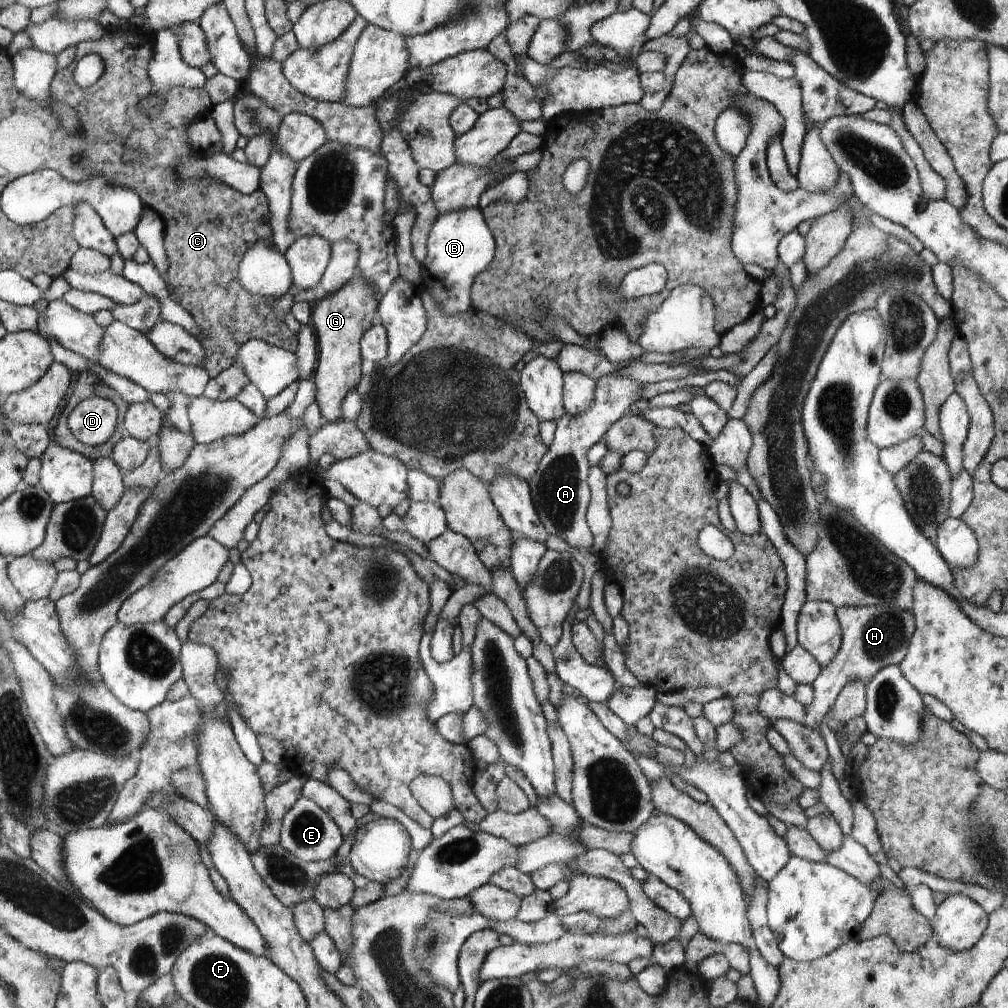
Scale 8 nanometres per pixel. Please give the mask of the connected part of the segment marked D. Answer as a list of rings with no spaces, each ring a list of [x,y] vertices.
[[[89,397],[72,410],[68,417],[68,428],[76,440],[88,446],[100,446],[114,434],[118,418],[118,408],[112,400]]]

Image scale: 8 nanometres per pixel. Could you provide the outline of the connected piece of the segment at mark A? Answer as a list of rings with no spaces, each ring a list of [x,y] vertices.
[[[614,373],[599,378],[594,390],[594,404],[590,406],[590,410],[576,416],[564,413],[556,422],[552,444],[540,461],[538,470],[529,480],[532,500],[546,532],[562,538],[571,548],[597,552],[586,520],[591,499],[587,481],[591,466],[586,456],[588,450],[608,432],[610,426],[640,399],[644,386],[646,383],[642,384],[628,376],[614,376]]]

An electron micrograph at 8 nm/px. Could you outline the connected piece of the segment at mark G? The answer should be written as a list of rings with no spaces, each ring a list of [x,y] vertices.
[[[360,275],[330,296],[320,295],[320,302],[312,310],[312,324],[318,342],[318,360],[312,379],[316,384],[316,402],[328,423],[344,420],[342,403],[346,394],[356,391],[366,363],[361,356],[360,341],[371,325],[378,308],[376,290]]]

